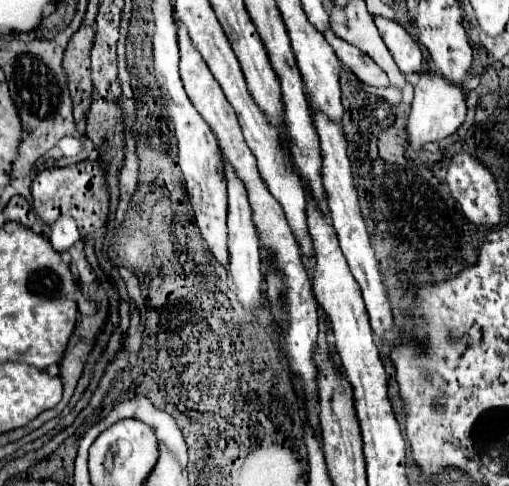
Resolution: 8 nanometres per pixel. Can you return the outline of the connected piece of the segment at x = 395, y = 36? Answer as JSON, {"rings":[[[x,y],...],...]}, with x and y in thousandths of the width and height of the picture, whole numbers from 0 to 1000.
{"rings":[[[737,33],[737,49],[745,58],[749,78],[756,82],[764,107],[776,119],[776,132],[788,148],[823,148],[827,140],[827,99],[823,91],[796,66],[792,53],[784,53],[776,41],[756,33]]]}

